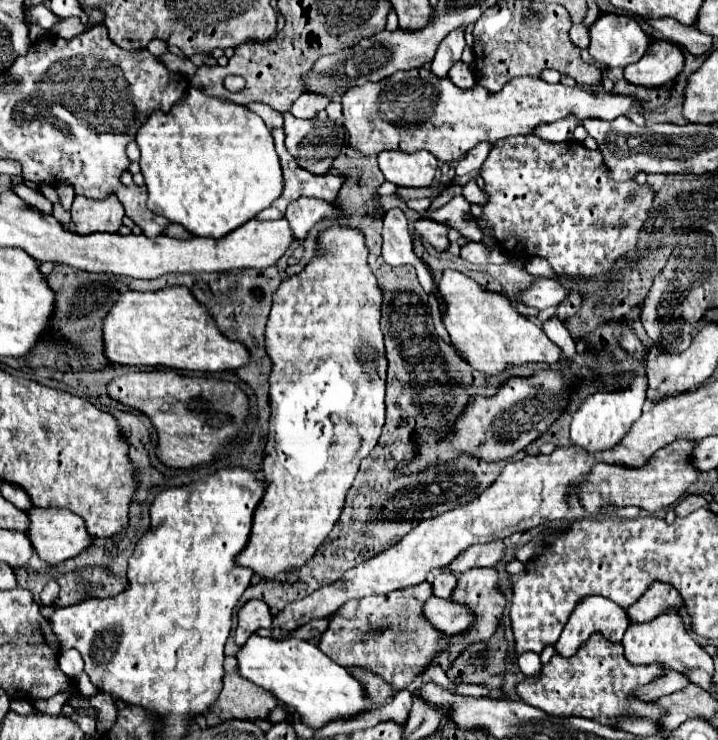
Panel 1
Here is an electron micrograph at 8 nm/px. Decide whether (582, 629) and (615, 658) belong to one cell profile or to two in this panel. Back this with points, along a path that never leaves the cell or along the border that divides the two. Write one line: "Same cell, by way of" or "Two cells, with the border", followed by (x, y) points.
Two cells, with the border (556, 653), (564, 657), (572, 656), (597, 632), (600, 632), (611, 642), (622, 641)

